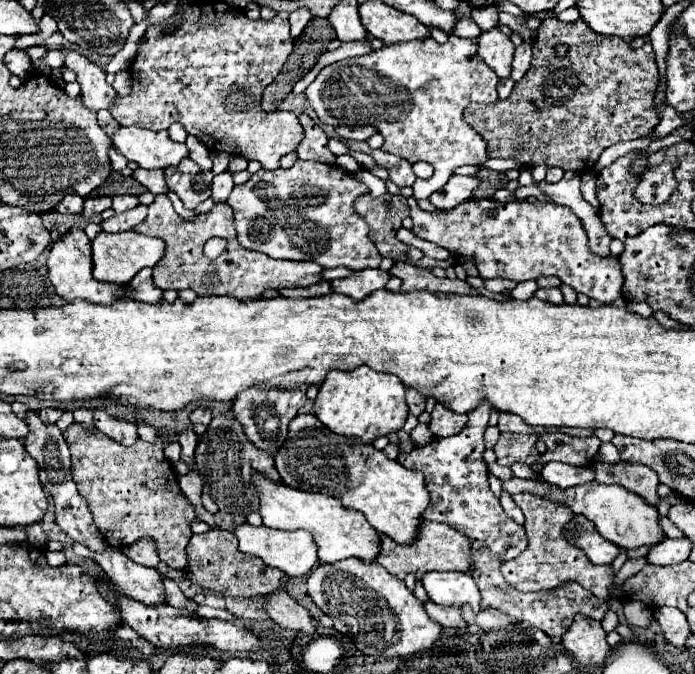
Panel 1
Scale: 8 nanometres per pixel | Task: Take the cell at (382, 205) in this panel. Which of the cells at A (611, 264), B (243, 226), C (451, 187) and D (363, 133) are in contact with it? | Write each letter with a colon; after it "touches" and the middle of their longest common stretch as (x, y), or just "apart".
A: touches (409, 206)
B: touches (367, 224)
C: apart
D: apart

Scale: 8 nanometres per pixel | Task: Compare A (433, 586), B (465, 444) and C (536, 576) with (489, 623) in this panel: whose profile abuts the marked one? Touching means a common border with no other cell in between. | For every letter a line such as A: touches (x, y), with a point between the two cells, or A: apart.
A: touches (470, 607)
B: touches (500, 611)
C: apart

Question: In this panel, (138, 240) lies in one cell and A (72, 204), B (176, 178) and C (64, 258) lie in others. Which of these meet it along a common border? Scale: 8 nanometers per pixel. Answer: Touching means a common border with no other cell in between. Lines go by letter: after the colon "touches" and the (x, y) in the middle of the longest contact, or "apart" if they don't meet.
A: apart
B: apart
C: touches (93, 273)

